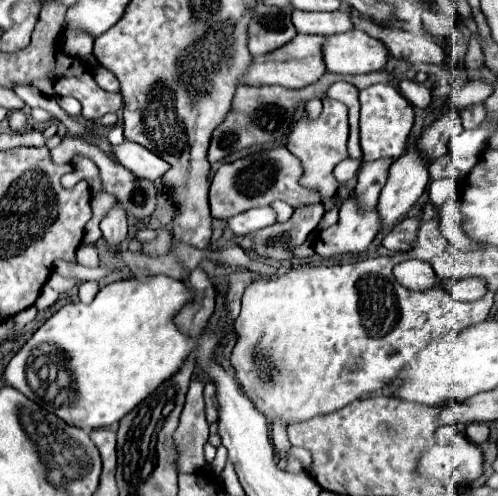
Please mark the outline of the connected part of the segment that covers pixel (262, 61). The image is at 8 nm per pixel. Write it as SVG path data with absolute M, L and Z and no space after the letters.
M298 34L292 42L288 42L286 46L266 54L266 56L256 56L250 70L242 76L242 84L248 86L262 86L262 84L278 84L284 88L304 88L314 84L324 72L324 54L322 54L322 46L324 46L324 36L306 36L306 34Z

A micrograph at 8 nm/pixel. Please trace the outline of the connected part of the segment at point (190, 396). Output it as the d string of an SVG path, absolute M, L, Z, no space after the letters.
M192 380L190 390L186 394L186 406L180 416L180 426L174 432L174 442L178 448L178 470L180 472L196 472L200 470L204 460L202 446L208 440L210 426L206 422L204 412L204 382Z

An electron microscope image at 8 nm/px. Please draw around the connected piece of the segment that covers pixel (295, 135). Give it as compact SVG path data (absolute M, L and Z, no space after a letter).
M332 98L322 99L322 114L316 120L308 120L306 116L302 116L298 120L298 124L292 128L290 136L288 136L288 150L292 154L296 154L296 158L302 162L304 166L304 176L302 176L302 184L306 188L318 190L322 194L322 198L332 198L338 190L338 180L334 178L332 170L338 162L342 162L344 158L348 158L348 150L346 150L346 142L348 142L348 116L344 110L344 104L340 104L338 100Z

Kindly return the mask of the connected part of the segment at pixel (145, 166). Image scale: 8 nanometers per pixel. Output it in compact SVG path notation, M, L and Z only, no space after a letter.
M124 142L120 146L112 146L118 162L128 168L138 178L146 180L158 180L164 176L164 172L170 168L168 162L164 162L160 156L150 152L148 148L136 144L136 142Z

